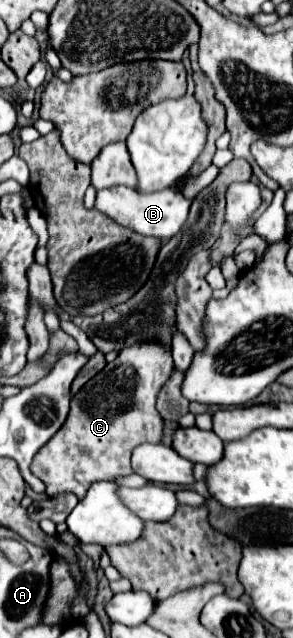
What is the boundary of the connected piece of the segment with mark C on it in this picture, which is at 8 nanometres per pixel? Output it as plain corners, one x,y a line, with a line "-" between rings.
141,342
133,344
119,352
119,356
107,364
95,378
91,378
71,400
71,412
67,416
67,424
35,454
31,464
31,472
45,482
47,494
57,496
65,492
73,492
77,498
83,498
89,486
97,480
113,480
115,476
131,474
131,452
135,446
143,442
161,442
163,436
163,418
155,408
155,400
159,388
167,382
171,374
173,360
171,352
161,342

